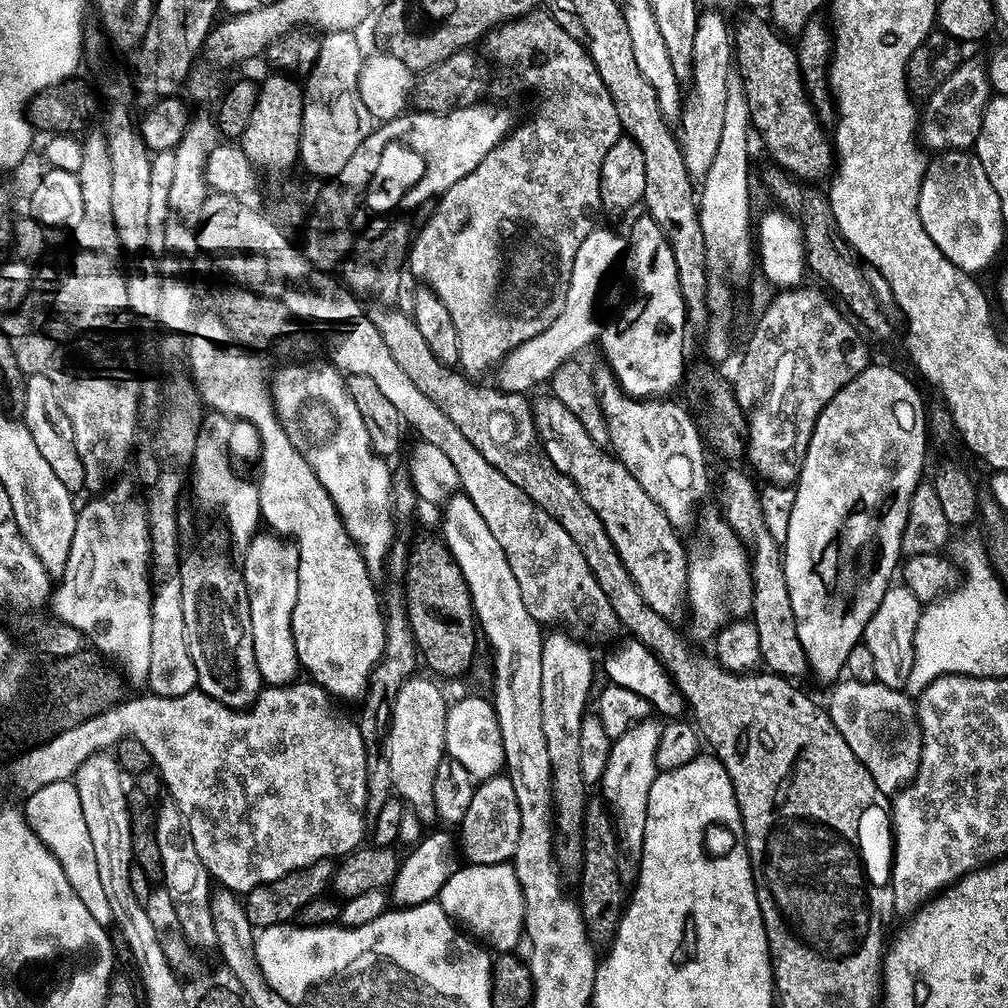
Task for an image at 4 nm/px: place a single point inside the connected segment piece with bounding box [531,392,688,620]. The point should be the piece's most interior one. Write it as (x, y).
(647, 542)

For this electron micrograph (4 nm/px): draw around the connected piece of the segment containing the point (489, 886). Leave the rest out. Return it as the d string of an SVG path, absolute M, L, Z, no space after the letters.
M511 863L460 866L442 886L438 903L457 925L463 926L477 941L500 954L513 951L524 931L524 895Z

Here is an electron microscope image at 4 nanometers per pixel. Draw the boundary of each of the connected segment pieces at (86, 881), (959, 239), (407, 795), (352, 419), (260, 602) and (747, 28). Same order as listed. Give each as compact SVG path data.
M71 779L50 782L23 803L25 820L39 840L54 854L70 886L74 886L78 898L86 902L86 910L90 910L94 922L111 925L110 902L106 899L106 890L102 890L102 881L98 879L98 858L94 858L94 846L90 842L90 830L86 830L86 817L82 815L82 802L76 784Z
M941 151L933 156L936 157L928 160L918 194L922 226L926 234L934 238L934 246L938 246L954 266L963 272L980 274L1004 244L1006 222L1002 218L998 190L990 186L990 178L986 178L986 170L982 170L975 151Z
M417 674L395 689L390 700L390 719L387 735L383 740L383 751L390 766L392 790L409 809L416 812L423 822L437 819L434 802L434 776L446 753L444 751L444 718L448 704L435 684L435 679Z
M331 362L288 364L270 376L272 404L286 438L310 462L310 470L322 482L334 502L340 521L355 542L364 565L374 578L383 577L388 553L394 543L392 524L392 477L389 461L372 449L370 434L358 406L350 398L345 377Z
M264 530L253 537L248 547L243 549L242 556L244 556L244 564L242 563L244 584L248 587L250 602L250 630L254 638L254 658L260 671L261 681L268 686L287 686L297 679L296 672L301 671L292 637L292 614L298 596L295 543Z
M756 14L744 19L735 27L732 43L738 75L744 82L744 93L748 99L748 115L751 127L760 135L764 148L773 156L775 167L784 169L789 176L796 177L801 182L827 181L834 172L834 144L824 125L820 123L816 108L812 104L805 88L803 74L799 70L799 58L796 49L786 41L767 20L760 19Z

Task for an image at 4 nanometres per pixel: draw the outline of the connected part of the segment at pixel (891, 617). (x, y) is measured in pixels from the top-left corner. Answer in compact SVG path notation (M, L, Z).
M896 582L886 590L886 594L882 594L882 602L878 602L878 610L874 610L866 626L862 643L869 648L871 657L874 658L876 680L886 687L903 689L904 683L913 679L916 667L914 634L921 611L919 598L903 583Z

